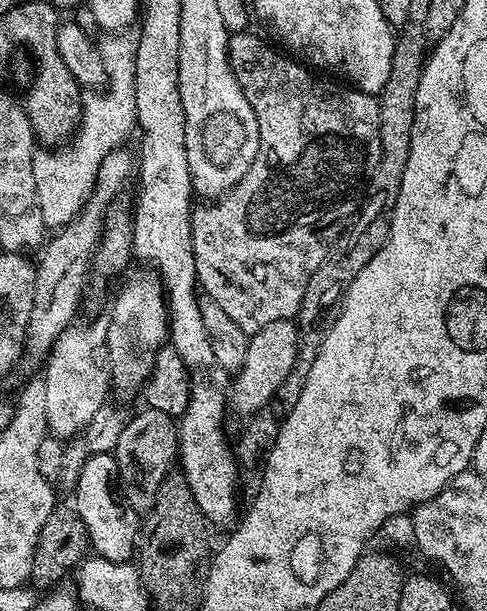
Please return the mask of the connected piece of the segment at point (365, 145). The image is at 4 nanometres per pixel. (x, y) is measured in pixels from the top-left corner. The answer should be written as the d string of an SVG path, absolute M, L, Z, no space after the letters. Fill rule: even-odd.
M231 33L230 67L248 100L248 104L252 104L252 108L256 112L256 120L260 128L260 148L256 160L252 160L252 168L248 168L245 176L227 194L223 194L213 204L195 205L190 215L192 252L196 260L196 276L198 277L201 293L209 301L220 304L220 308L224 308L225 314L247 336L260 332L260 328L272 324L272 320L293 319L297 315L300 304L304 300L304 292L308 288L308 280L312 276L312 272L316 272L316 268L320 268L323 260L330 255L331 246L346 233L354 215L358 213L360 203L364 198L364 187L367 185L368 175L380 156L380 128L378 127L380 124L380 108L378 107L377 97L366 94L349 84L343 84L341 81L338 81L339 83L325 82L324 79L317 78L314 75L317 73L313 69L307 68L301 61L287 56L281 49L278 50L273 50L264 39L257 38L254 34Z

